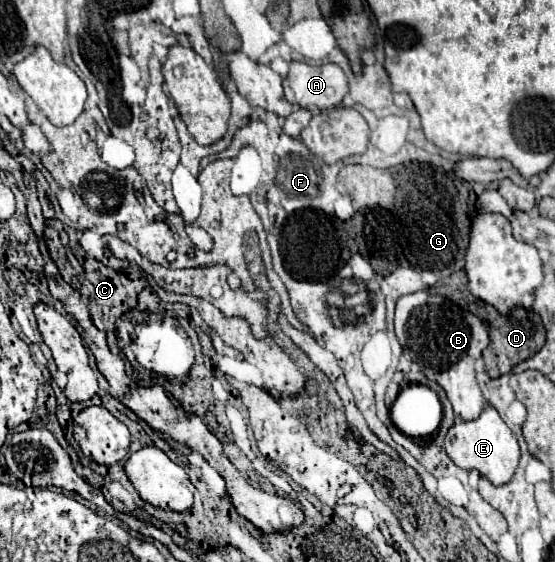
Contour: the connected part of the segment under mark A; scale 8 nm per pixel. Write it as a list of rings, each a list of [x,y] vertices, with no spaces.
[[[291,61],[289,73],[283,79],[283,93],[291,105],[327,111],[337,107],[347,95],[347,77],[333,63],[307,65],[303,61]]]

